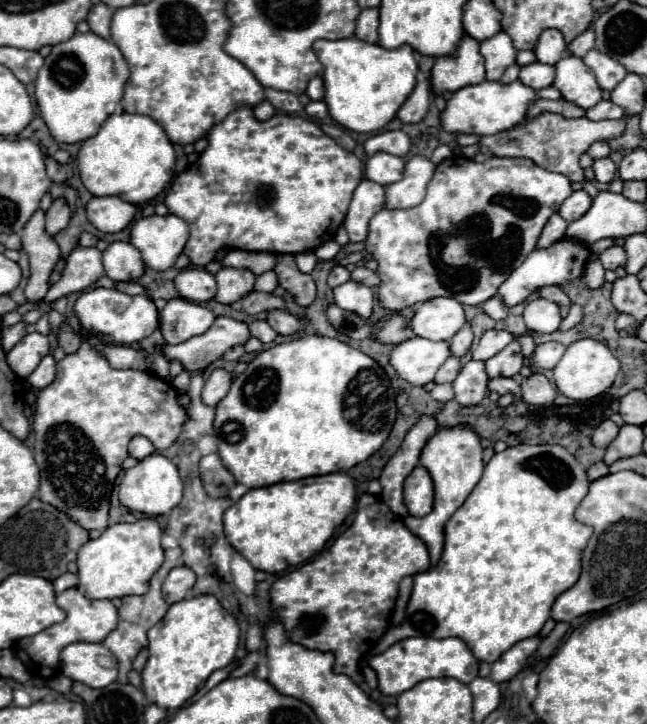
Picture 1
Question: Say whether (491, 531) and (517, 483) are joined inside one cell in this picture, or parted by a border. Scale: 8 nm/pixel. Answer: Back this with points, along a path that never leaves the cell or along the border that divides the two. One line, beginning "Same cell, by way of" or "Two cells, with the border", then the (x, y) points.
Same cell, by way of (491, 528), (501, 512)

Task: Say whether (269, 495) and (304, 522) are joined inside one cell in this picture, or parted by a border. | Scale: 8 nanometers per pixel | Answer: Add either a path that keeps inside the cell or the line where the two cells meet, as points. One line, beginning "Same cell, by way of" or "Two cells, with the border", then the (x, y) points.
Same cell, by way of (288, 503)

